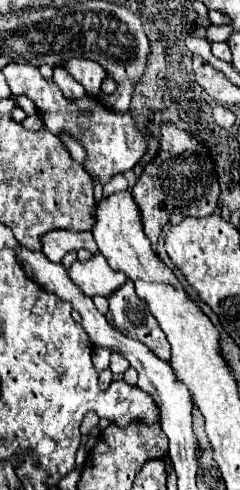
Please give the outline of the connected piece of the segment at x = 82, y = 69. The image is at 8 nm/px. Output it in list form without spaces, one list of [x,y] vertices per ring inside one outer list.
[[[69,59],[63,65],[85,87],[87,95],[93,97],[93,95],[101,93],[101,83],[107,77],[107,71],[97,61],[91,61],[91,59]]]

